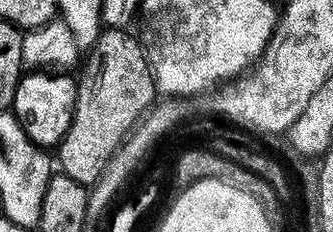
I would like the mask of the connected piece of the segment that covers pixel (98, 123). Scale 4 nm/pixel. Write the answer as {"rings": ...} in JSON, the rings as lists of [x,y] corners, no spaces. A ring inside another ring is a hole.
{"rings":[[[106,27],[88,49],[83,60],[85,69],[77,80],[73,121],[55,152],[60,171],[86,186],[97,183],[108,160],[154,107],[159,96],[142,41],[134,33],[133,37],[125,31],[129,30]]]}

